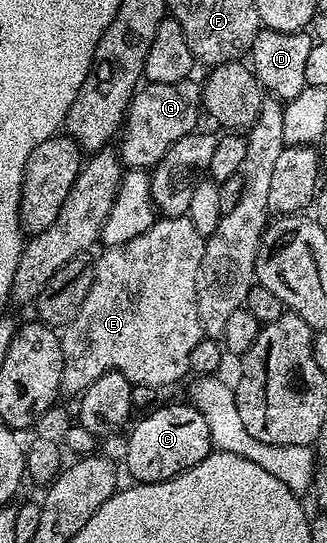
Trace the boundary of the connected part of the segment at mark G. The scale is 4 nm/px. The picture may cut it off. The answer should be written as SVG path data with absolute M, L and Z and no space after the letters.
M186 80L177 83L157 84L147 82L140 85L131 103L127 106L127 116L121 127L117 153L119 161L127 168L154 168L181 140L181 136L196 129L195 121L201 118L201 86L198 81Z

